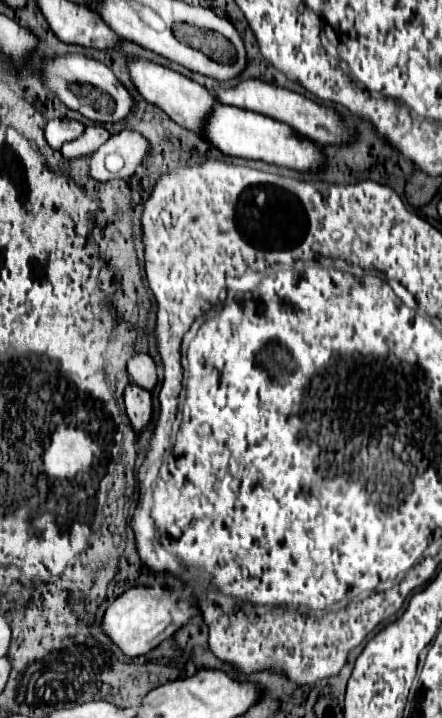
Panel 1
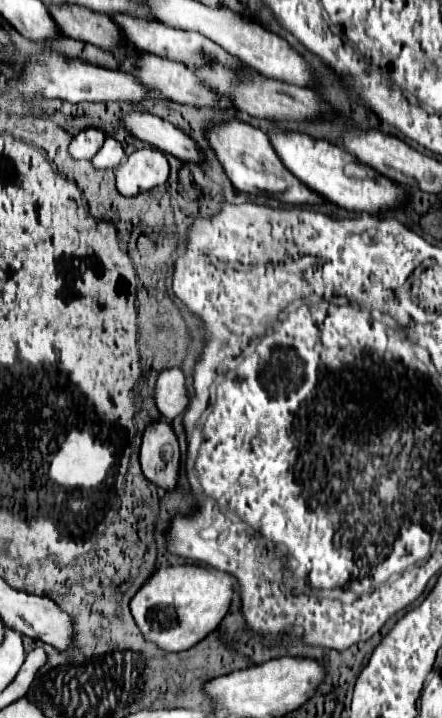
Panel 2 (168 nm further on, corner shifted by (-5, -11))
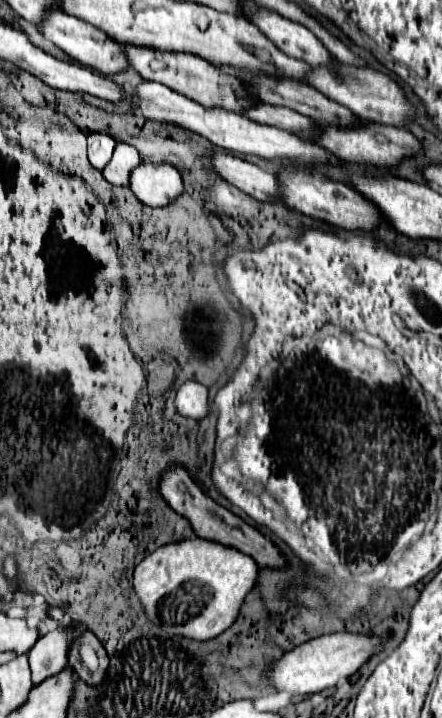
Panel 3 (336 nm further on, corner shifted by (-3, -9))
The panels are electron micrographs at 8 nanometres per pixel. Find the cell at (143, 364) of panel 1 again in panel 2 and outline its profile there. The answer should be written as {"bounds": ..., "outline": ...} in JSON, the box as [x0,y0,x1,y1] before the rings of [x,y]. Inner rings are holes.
{"bounds":[154,367,190,419],"outline":[[[172,367],[160,373],[154,389],[154,401],[166,419],[176,419],[190,405],[190,395],[186,389],[186,377],[180,369]]]}

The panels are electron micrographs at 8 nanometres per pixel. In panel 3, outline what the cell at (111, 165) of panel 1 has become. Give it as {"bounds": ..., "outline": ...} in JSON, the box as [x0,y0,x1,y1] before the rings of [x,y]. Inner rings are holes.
{"bounds":[130,161,182,207],"outline":[[[140,161],[130,173],[132,193],[150,207],[170,205],[182,191],[182,177],[170,163]]]}

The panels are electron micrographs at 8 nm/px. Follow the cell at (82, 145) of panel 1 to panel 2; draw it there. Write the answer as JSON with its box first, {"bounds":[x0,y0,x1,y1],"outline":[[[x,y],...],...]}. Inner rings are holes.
{"bounds":[92,137,126,169],"outline":[[[106,137],[104,147],[96,155],[96,159],[92,159],[92,165],[96,169],[116,169],[124,157],[126,157],[126,153],[124,153],[122,145],[114,137]]]}

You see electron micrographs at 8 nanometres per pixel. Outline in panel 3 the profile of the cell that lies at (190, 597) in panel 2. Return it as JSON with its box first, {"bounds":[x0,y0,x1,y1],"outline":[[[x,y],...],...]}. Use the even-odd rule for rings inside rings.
{"bounds":[134,537,258,641],"outline":[[[196,537],[182,543],[160,547],[154,553],[150,553],[134,569],[134,591],[146,617],[154,625],[164,629],[168,635],[182,635],[196,641],[208,641],[212,637],[218,637],[234,623],[248,589],[254,587],[256,575],[258,575],[258,565],[254,563],[252,557],[236,549],[224,547],[220,543]]]}

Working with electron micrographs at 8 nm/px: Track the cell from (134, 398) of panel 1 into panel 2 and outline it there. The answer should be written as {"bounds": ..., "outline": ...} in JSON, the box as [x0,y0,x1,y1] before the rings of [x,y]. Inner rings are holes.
{"bounds":[140,423,180,493],"outline":[[[152,423],[146,427],[140,449],[144,477],[166,493],[178,487],[180,477],[180,445],[168,423]]]}

